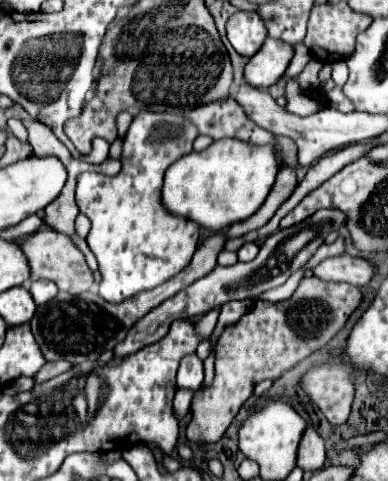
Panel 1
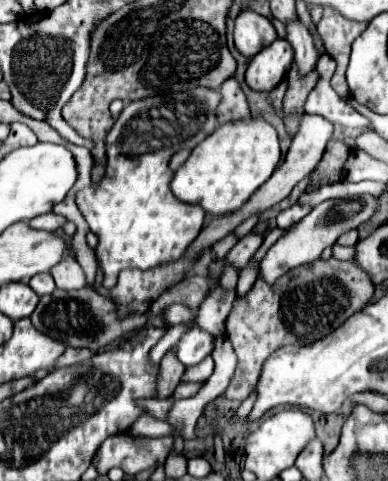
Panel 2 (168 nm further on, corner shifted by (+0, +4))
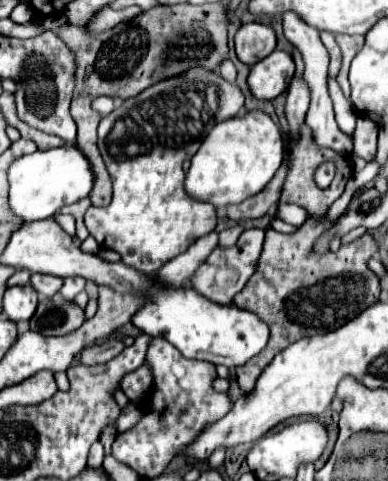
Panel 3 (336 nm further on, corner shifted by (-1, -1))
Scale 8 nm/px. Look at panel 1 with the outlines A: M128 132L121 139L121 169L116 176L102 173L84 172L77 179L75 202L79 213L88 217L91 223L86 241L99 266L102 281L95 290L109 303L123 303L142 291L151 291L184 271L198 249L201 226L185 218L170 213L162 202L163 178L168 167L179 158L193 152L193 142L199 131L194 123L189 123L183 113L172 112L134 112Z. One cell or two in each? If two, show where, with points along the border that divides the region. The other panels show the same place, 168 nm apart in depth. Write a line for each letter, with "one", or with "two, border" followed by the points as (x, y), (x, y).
A: one

